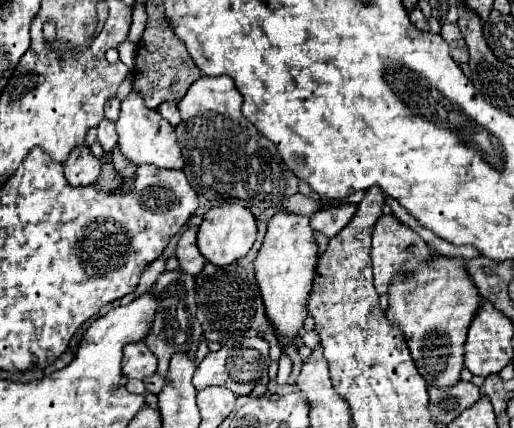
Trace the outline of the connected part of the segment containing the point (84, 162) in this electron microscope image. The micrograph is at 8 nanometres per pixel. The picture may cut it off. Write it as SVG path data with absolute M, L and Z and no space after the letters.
M87 145L75 147L69 159L63 163L65 179L71 187L89 187L95 185L101 169L101 161L95 159Z

